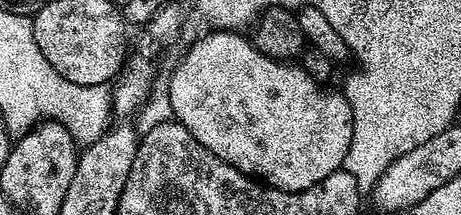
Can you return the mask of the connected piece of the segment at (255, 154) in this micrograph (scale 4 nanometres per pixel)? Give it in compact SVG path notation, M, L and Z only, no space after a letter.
M234 31L208 32L189 47L181 64L169 79L167 94L173 110L172 118L181 123L203 145L211 149L215 157L227 161L250 179L258 180L266 187L280 191L306 191L311 185L319 185L331 173L345 166L347 149L351 149L353 118L344 94L325 91L300 65L272 59L253 46L244 34Z

